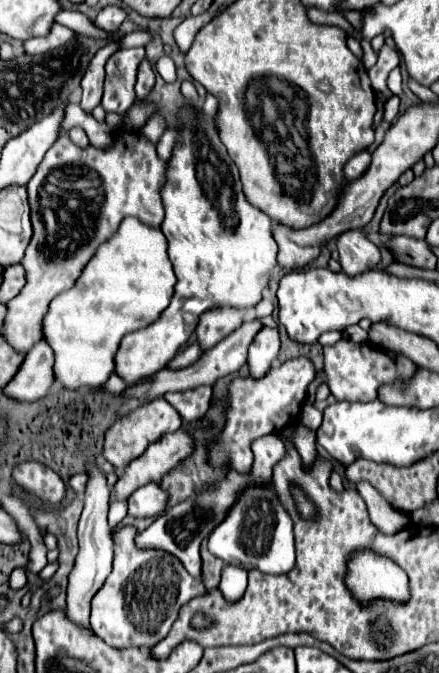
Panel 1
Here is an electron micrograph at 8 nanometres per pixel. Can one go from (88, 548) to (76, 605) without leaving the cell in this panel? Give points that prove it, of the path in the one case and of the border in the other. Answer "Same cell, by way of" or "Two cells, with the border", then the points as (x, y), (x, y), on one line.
Same cell, by way of (83, 577)

